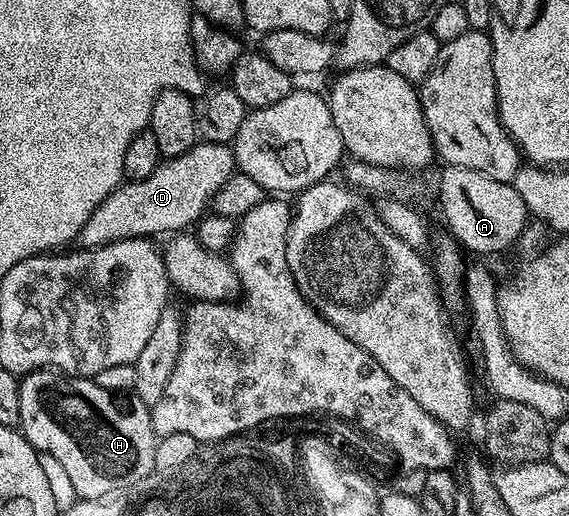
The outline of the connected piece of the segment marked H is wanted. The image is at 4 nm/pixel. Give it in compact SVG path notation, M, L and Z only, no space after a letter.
M52 368L36 369L34 373L24 374L20 378L21 386L19 387L19 419L21 424L19 432L23 434L33 445L38 453L46 453L47 455L55 455L55 459L59 459L59 463L63 463L63 468L67 470L67 476L71 478L71 483L75 487L78 498L98 497L99 495L113 494L119 488L125 488L129 484L135 483L137 480L143 479L153 469L155 463L155 451L158 443L158 436L153 431L153 414L150 406L144 405L136 395L117 396L111 391L103 391L103 387L99 387L96 379L87 377L70 377L60 371L54 371Z

